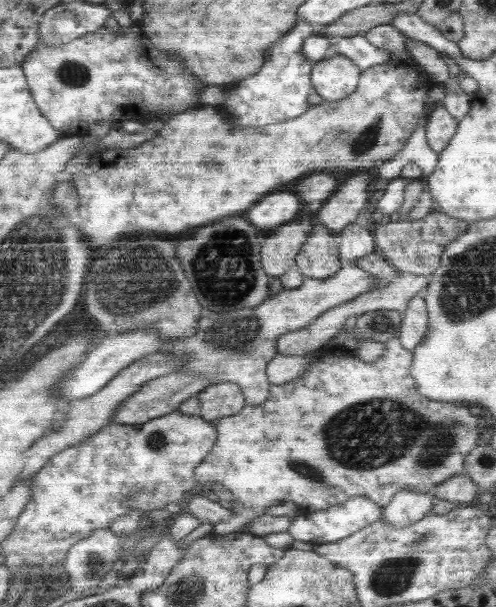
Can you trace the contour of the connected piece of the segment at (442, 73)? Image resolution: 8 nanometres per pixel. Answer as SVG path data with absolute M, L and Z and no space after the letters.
M407 37L407 51L424 71L432 76L438 84L448 83L450 76L447 63L439 51L420 40Z

